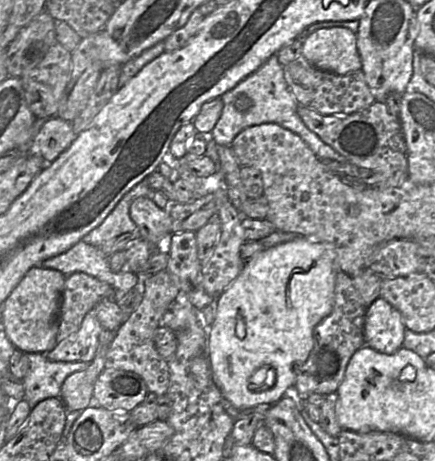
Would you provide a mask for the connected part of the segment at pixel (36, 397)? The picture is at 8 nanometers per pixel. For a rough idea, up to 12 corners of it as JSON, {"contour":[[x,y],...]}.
{"contour":[[25,353],[30,362],[22,379],[31,409],[47,398],[60,398],[71,374],[91,362],[51,361]]}

